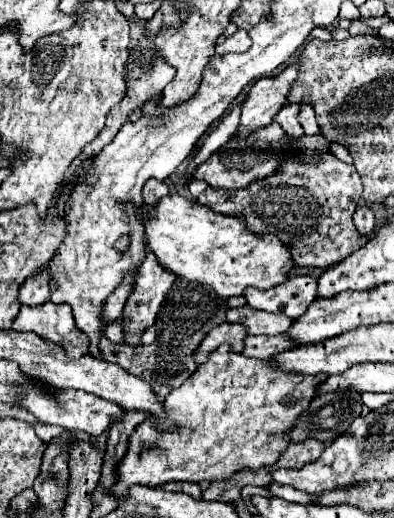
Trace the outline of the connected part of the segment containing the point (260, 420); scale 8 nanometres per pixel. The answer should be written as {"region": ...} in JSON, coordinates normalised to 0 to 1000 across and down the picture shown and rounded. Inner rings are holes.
{"region":[[[563,664],[533,691],[447,753],[426,761],[416,772],[421,811],[381,815],[365,811],[345,834],[330,842],[325,873],[299,900],[294,934],[284,954],[299,961],[320,961],[320,946],[335,934],[365,934],[396,942],[416,931],[467,927],[467,931],[513,931],[513,927],[569,927],[594,919],[619,903],[655,907],[665,900],[690,900],[706,892],[711,876],[736,857],[731,830],[746,822],[756,803],[787,784],[787,776],[807,764],[807,745],[827,734],[822,722],[741,722],[716,718],[701,699],[624,691],[619,683],[594,683],[584,664]],[[431,826],[452,826],[447,834],[426,834]]]}

